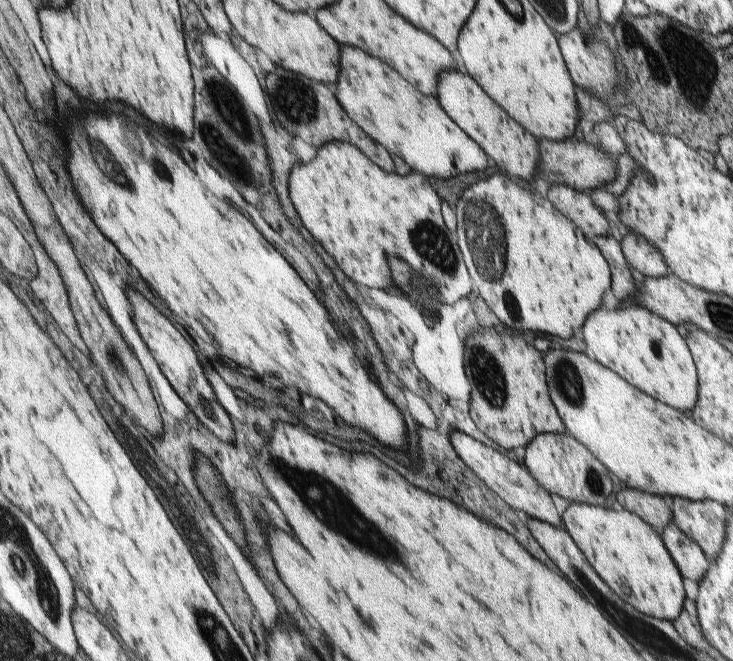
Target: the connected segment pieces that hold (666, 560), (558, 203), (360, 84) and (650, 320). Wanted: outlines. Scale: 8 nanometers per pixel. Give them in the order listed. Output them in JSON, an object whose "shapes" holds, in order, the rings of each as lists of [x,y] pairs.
{"shapes":[[[[569,503],[563,514],[563,524],[598,576],[624,602],[642,614],[663,621],[673,621],[681,615],[686,599],[684,578],[662,542],[660,533],[647,525],[640,517],[626,509],[618,512],[610,507],[606,509],[602,506]]],[[[552,185],[548,196],[550,202],[569,217],[590,240],[611,234],[608,232],[608,220],[604,218],[602,210],[596,208],[588,196],[572,194],[572,188],[566,185]]],[[[357,46],[340,49],[337,100],[352,121],[392,156],[400,156],[414,172],[446,180],[488,167],[484,149],[446,114],[437,97],[426,96],[390,64]]],[[[626,300],[616,310],[599,308],[594,311],[586,319],[581,334],[598,362],[642,392],[682,412],[690,412],[696,406],[699,382],[692,353],[676,326],[666,322],[664,317],[652,314],[638,302]]]]}

